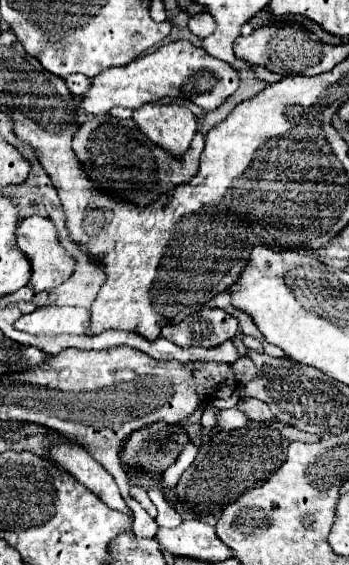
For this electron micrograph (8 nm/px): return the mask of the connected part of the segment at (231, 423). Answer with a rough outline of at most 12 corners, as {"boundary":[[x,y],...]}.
{"boundary":[[240,403],[234,409],[220,411],[218,427],[224,431],[246,427]]}

